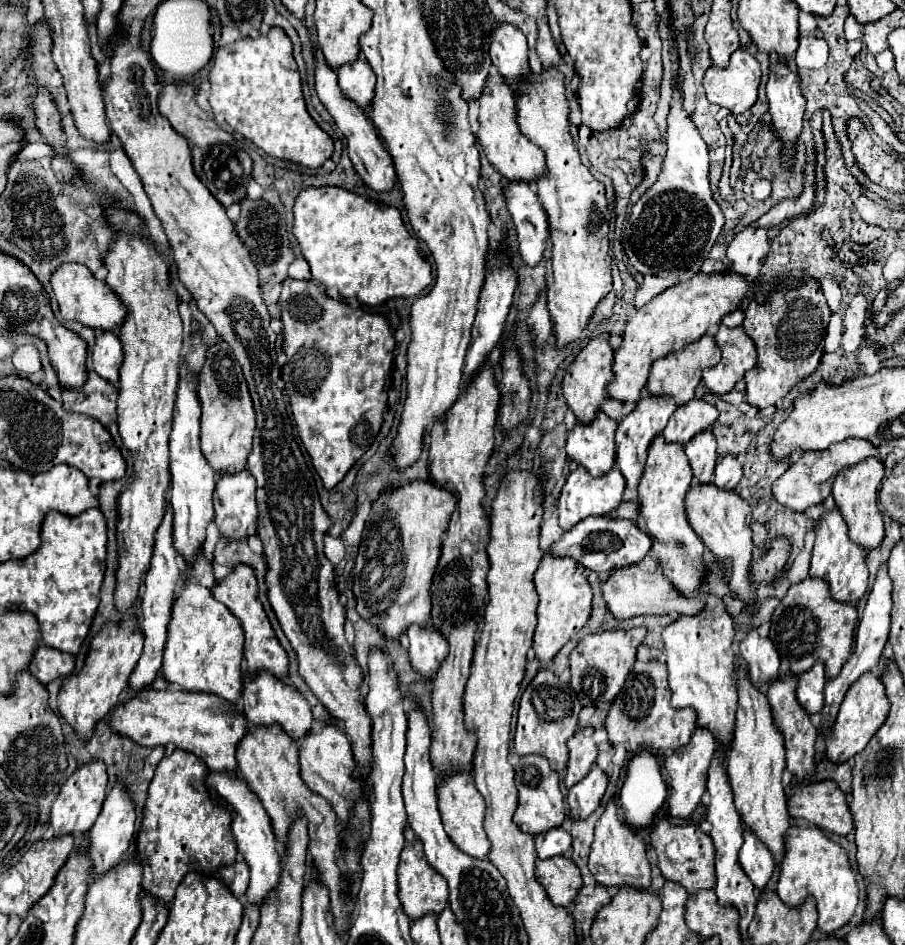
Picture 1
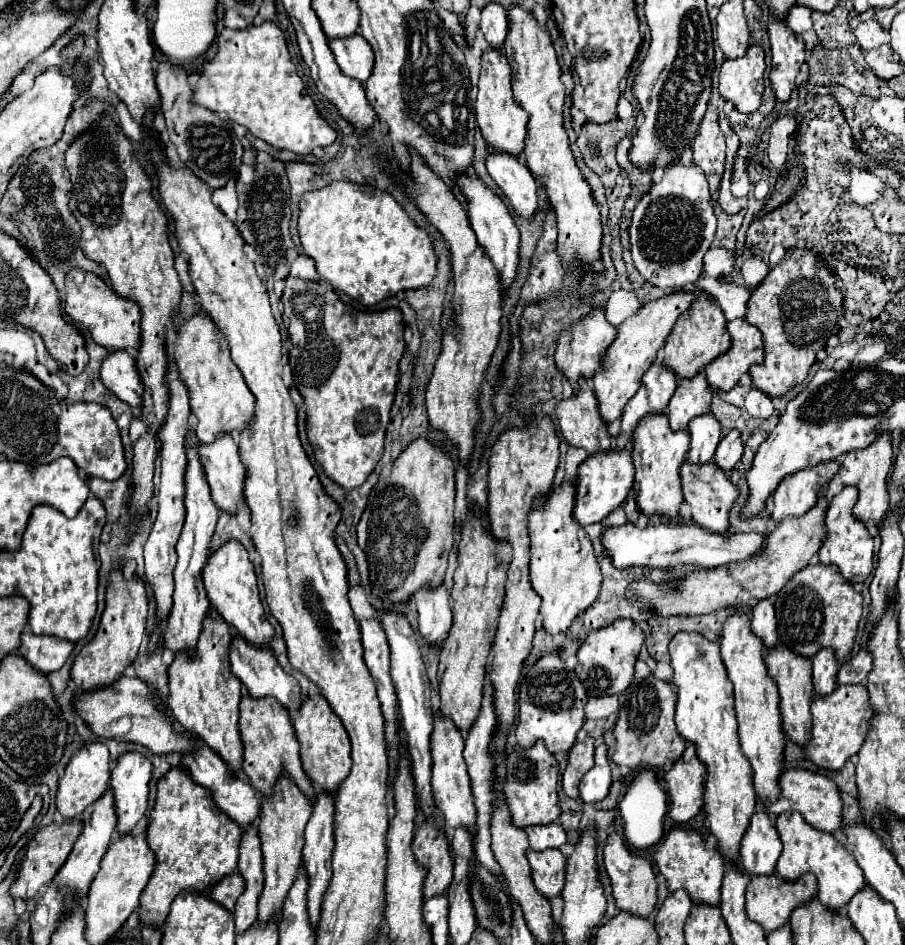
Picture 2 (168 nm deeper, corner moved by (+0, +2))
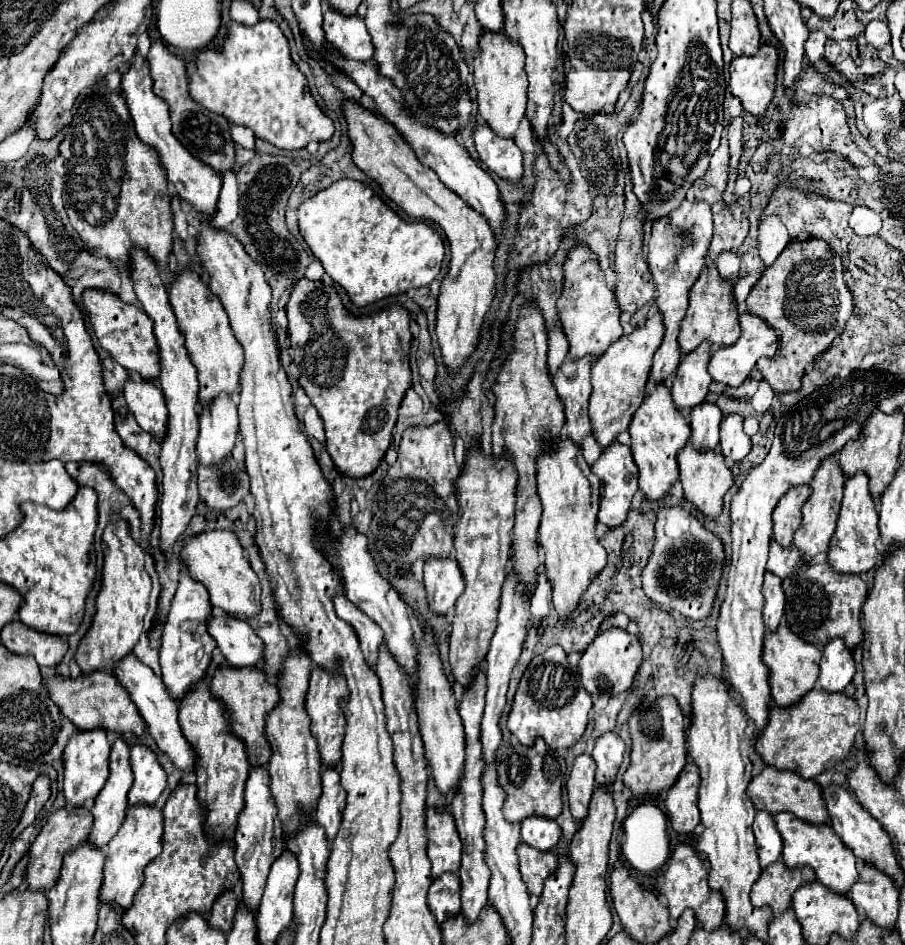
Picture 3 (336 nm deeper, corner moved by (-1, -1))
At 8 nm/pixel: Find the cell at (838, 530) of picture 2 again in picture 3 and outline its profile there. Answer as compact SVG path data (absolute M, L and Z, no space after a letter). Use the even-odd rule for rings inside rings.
M855 473L845 481L845 497L841 503L837 529L829 545L829 563L839 573L867 573L877 561L875 541L879 537L879 513L875 501L869 493L869 477L867 473Z

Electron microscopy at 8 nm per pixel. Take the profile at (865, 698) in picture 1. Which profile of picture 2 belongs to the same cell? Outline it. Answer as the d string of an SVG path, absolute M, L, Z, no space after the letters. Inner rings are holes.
M864 684L836 686L830 696L812 700L812 742L806 744L808 758L826 770L840 770L850 756L854 756L866 742L870 724L874 720L874 706Z

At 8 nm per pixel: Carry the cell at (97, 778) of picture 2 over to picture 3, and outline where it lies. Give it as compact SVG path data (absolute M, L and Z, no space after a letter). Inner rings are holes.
M89 729L89 731L75 731L65 745L63 751L63 793L71 807L81 807L89 803L89 799L95 799L99 791L103 789L107 777L109 777L109 739L105 729Z

